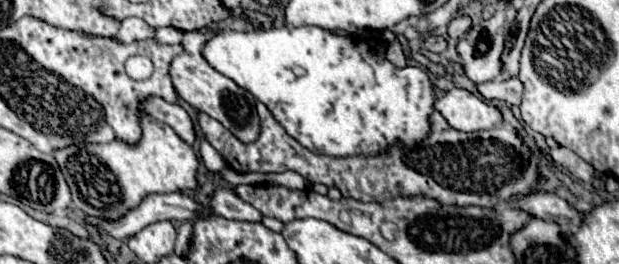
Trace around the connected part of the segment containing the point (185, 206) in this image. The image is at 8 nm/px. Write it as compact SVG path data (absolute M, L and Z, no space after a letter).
M155 193L143 199L143 203L129 211L123 219L117 221L97 221L95 217L87 217L89 223L101 227L105 233L113 235L115 239L125 239L135 233L139 233L143 227L155 223L155 221L185 221L199 217L201 205L187 197L185 193Z

